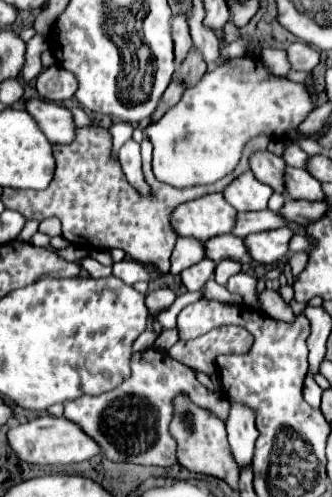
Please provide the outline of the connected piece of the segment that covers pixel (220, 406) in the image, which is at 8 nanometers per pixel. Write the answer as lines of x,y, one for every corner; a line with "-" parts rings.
155,351
155,361
149,361
145,353
135,353
133,361
131,361
131,369
133,369
133,375
127,381
123,381
117,389
107,391
99,397
79,397
75,401
65,403
65,417
69,421
73,421
75,425
79,425
101,447
101,453
109,461
127,461
127,463
135,463
135,465
157,465
157,467
177,465
177,443
175,443
173,435
169,433
169,423
175,413
173,399
177,395
185,395
191,403
209,411
211,415
219,417
221,421
225,421
229,415
229,401
225,401
225,397
221,397
221,395
209,393
197,381
197,375
191,367
181,365
179,361
175,361
169,355

